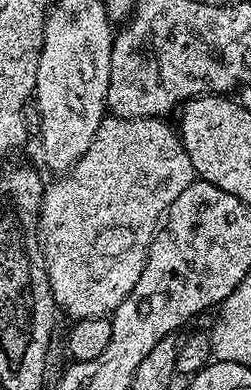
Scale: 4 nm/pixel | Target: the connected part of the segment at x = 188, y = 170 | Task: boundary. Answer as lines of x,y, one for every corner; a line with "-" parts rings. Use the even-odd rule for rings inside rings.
107,115
101,121
99,131
87,147
87,151
78,159
73,166
73,172
60,176
57,181
49,181
45,187
45,193
41,196
41,216
39,218
39,232
41,235
41,253
45,257
45,270
51,283
53,292
53,304
58,310
70,313
70,318
80,319
83,317
109,317
127,299
131,287
139,283
139,275
145,266
145,260
149,254
149,244
153,241
153,235
157,232
173,199
183,192
183,187
190,185
195,179
193,164
187,155
185,148
181,146
181,138
160,117
114,117

